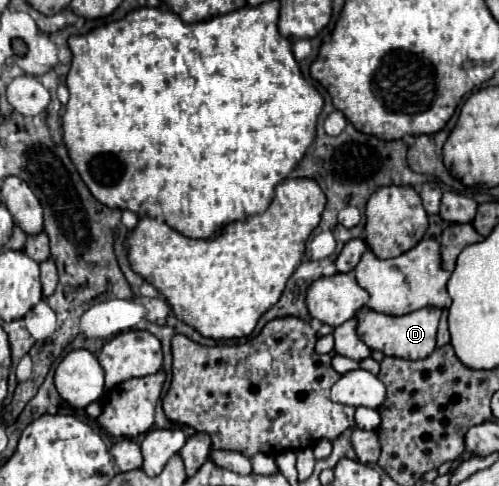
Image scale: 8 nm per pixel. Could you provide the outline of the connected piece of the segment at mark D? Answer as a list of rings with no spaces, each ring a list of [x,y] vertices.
[[[424,306],[404,316],[386,316],[370,308],[360,308],[356,312],[356,320],[358,320],[358,326],[356,326],[358,338],[370,350],[380,350],[386,356],[418,360],[418,358],[426,358],[436,348],[436,328],[440,320],[440,308]]]

